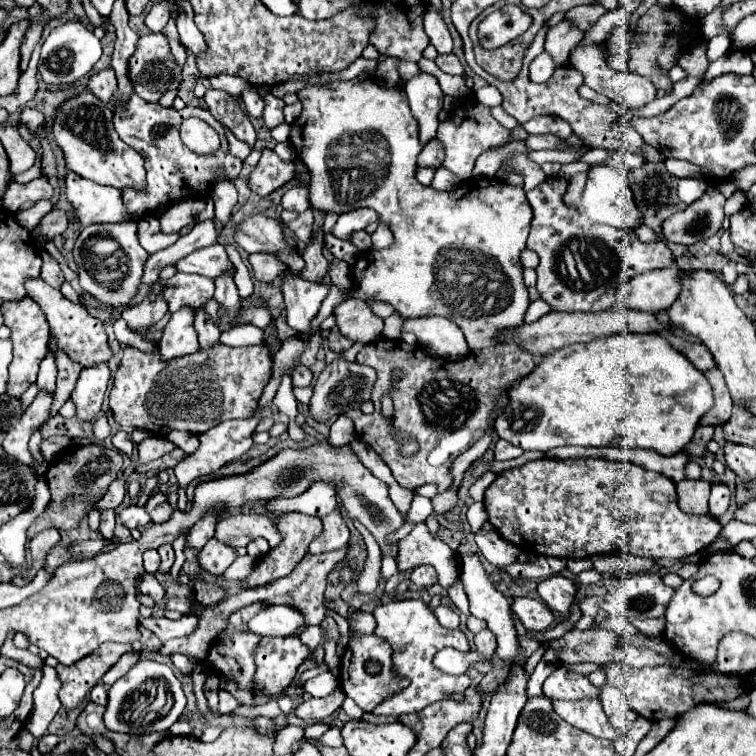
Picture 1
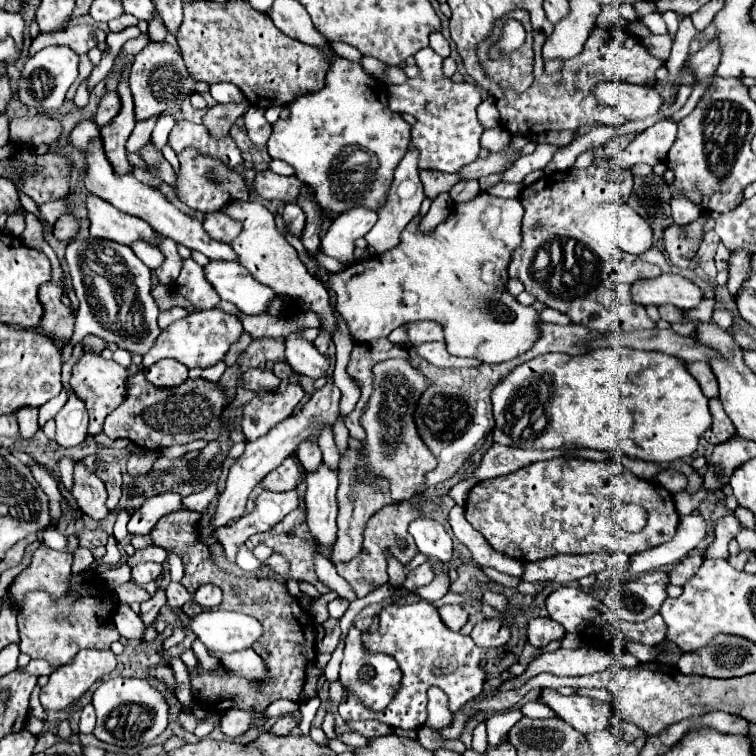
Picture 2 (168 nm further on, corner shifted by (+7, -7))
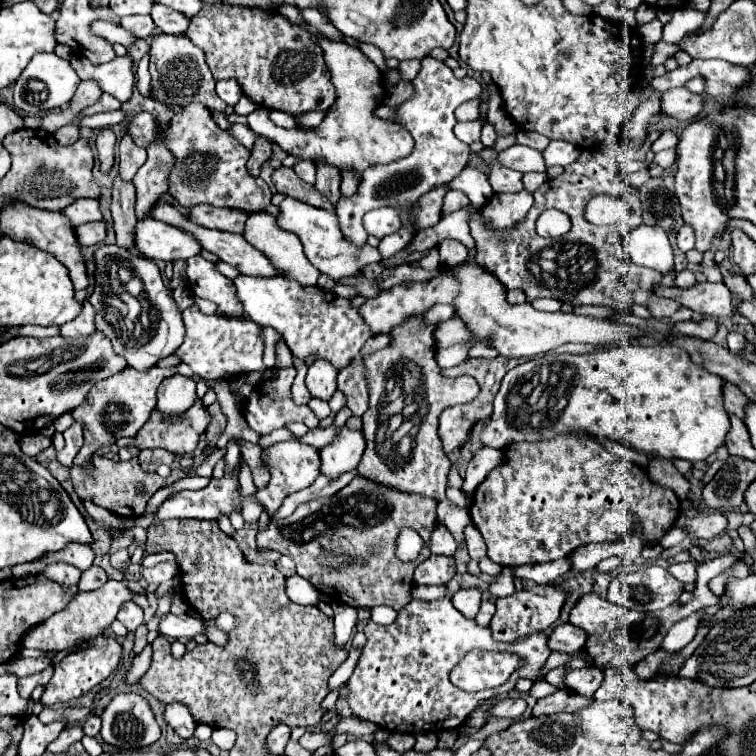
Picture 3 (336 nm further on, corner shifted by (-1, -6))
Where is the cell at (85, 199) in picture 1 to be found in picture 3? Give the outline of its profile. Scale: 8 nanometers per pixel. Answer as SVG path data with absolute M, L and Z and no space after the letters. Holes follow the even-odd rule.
M156 219L138 221L136 225L136 249L148 255L148 259L178 261L200 255L200 241L188 231L180 231L168 223Z

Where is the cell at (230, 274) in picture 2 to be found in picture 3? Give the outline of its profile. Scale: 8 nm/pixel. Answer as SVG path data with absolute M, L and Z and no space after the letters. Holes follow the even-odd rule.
M240 275L238 279L234 279L234 285L238 289L238 297L244 305L246 315L262 327L276 329L282 335L284 343L290 347L292 355L298 359L312 355L314 359L324 359L338 371L342 371L372 337L372 331L364 323L360 309L352 307L348 299L336 297L332 291L324 291L320 287L304 287L286 277L260 279Z

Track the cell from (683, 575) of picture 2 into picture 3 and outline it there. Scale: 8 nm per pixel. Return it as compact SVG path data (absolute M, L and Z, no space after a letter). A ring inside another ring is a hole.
M688 561L688 563L674 563L668 567L668 571L682 583L694 583L696 581L696 567L698 567L698 563Z

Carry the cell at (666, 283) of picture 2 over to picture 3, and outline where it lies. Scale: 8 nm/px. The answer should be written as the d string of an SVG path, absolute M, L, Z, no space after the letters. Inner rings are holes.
M696 283L690 289L678 289L678 287L656 287L656 295L670 297L680 301L682 307L688 307L696 313L702 313L704 317L718 317L718 319L730 319L734 315L732 305L732 293L724 283Z

